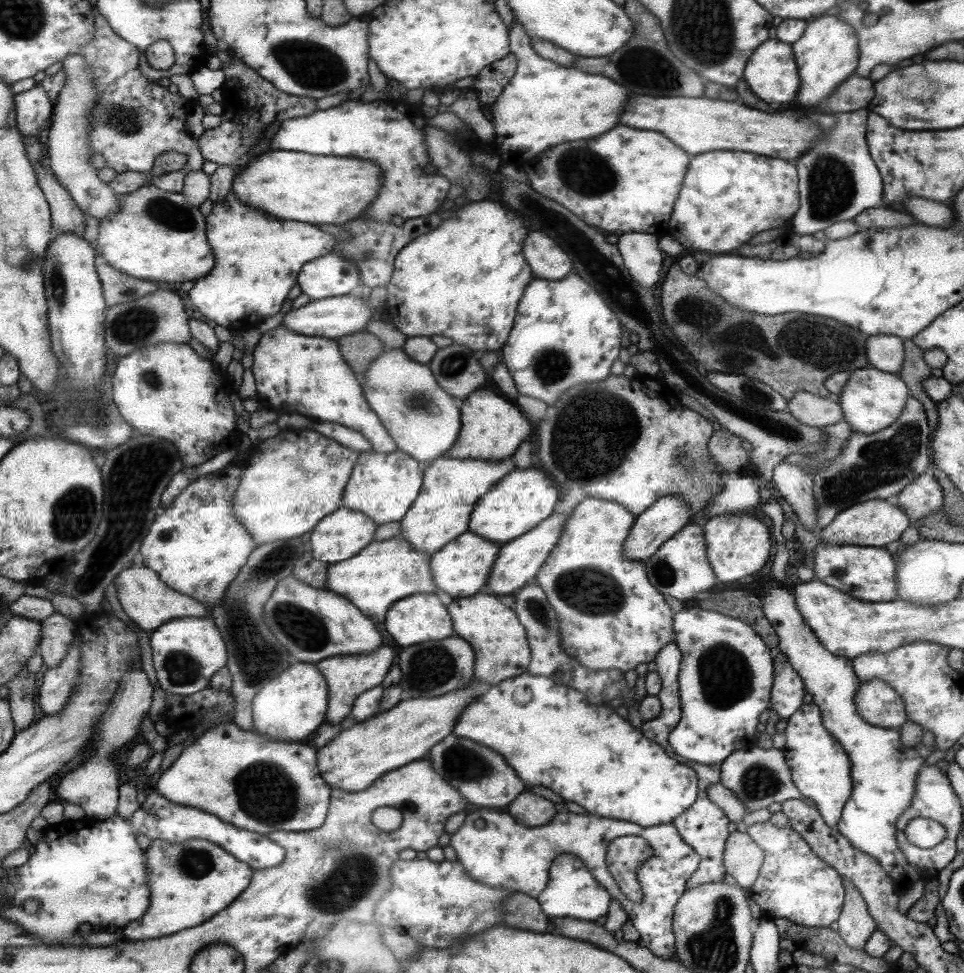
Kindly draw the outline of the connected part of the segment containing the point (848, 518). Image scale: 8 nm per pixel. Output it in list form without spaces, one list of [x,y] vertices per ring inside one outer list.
[[[872,499],[838,514],[838,518],[834,518],[828,528],[820,530],[820,542],[827,546],[840,544],[886,548],[886,544],[899,540],[900,534],[910,526],[910,519],[893,500]]]

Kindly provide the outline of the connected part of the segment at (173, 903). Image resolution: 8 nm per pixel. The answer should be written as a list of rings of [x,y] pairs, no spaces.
[[[152,838],[151,845],[146,849],[146,880],[149,882],[152,895],[149,910],[144,917],[126,926],[124,932],[126,939],[132,941],[158,939],[200,926],[228,905],[232,905],[245,893],[252,881],[254,871],[249,863],[234,858],[234,855],[222,849],[217,843],[192,838],[186,842],[170,844],[160,838]]]

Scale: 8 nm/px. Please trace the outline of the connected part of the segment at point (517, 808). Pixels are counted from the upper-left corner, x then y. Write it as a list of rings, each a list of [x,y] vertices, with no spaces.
[[[522,794],[518,796],[512,804],[508,805],[506,812],[524,826],[536,827],[544,826],[556,818],[556,806],[536,794]]]

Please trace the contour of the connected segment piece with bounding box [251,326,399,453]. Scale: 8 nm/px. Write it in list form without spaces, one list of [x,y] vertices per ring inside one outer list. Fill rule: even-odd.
[[[280,326],[264,333],[251,355],[257,397],[278,416],[298,414],[311,420],[336,422],[361,432],[377,453],[399,450],[380,416],[369,406],[361,379],[345,361],[336,340],[298,335]]]

